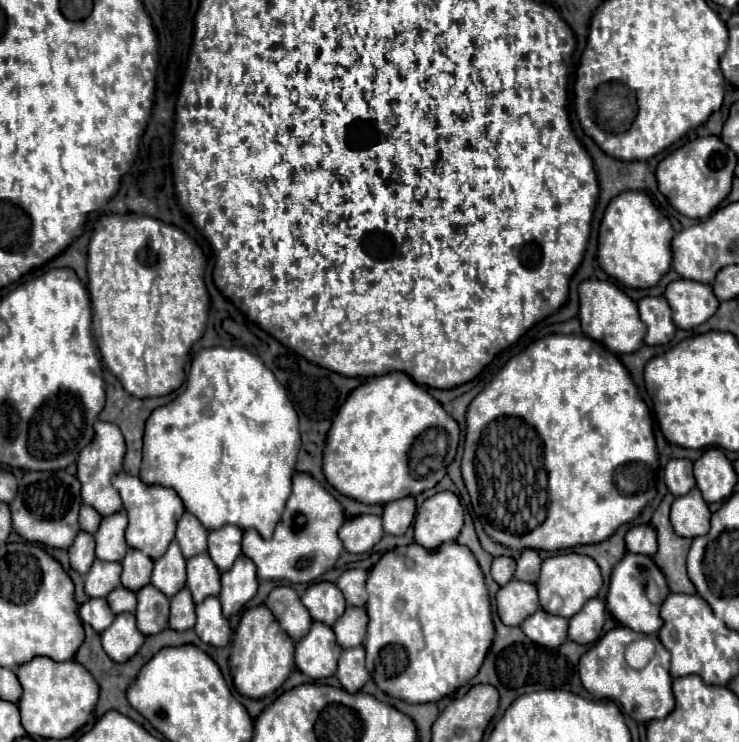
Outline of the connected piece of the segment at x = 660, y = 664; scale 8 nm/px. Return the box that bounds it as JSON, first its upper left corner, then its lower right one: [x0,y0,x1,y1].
[579,625,675,723]

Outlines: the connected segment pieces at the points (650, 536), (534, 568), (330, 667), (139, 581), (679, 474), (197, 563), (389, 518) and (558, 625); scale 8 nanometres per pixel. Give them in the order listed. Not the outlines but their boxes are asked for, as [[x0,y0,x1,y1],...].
[[625,525,657,555],[515,549,541,583],[295,621,341,679],[121,549,153,591],[665,459,695,497],[187,553,221,603],[383,497,417,535],[521,609,567,647]]

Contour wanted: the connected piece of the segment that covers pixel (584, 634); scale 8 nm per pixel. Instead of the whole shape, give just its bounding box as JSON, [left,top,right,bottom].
[569,597,605,645]

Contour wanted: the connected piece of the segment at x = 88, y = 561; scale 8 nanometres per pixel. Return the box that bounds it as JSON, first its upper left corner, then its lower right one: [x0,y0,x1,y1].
[69,531,95,575]

